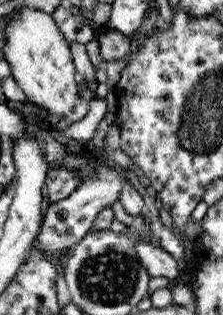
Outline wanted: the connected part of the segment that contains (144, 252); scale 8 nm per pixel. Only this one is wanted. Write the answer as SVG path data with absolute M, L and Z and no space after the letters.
M134 240L133 244L150 277L167 277L167 279L173 280L182 275L174 256L162 247Z

